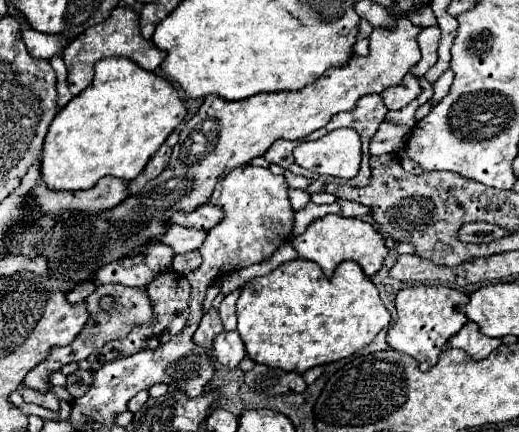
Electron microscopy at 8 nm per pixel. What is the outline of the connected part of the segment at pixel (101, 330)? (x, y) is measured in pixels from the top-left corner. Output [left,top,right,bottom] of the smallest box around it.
[24,285,154,393]

